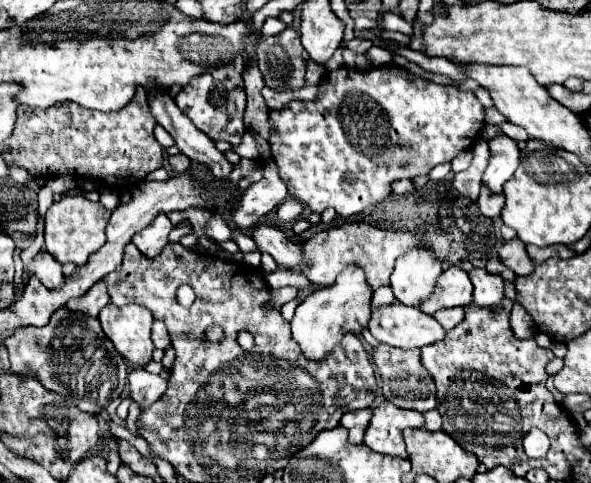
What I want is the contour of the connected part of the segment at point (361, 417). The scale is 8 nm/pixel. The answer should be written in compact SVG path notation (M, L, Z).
M362 409L362 411L350 411L350 413L342 415L340 427L348 429L348 441L352 445L360 445L362 443L366 425L370 421L370 413L372 413L372 409Z

